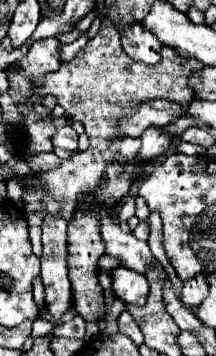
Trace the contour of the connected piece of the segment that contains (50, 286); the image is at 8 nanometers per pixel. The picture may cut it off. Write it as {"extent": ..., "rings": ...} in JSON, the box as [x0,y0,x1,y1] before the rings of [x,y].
{"extent":[41,216,71,322],"rings":[[[57,216],[43,220],[41,278],[45,286],[45,306],[55,322],[59,322],[71,308],[71,282],[67,276],[67,222]]]}

